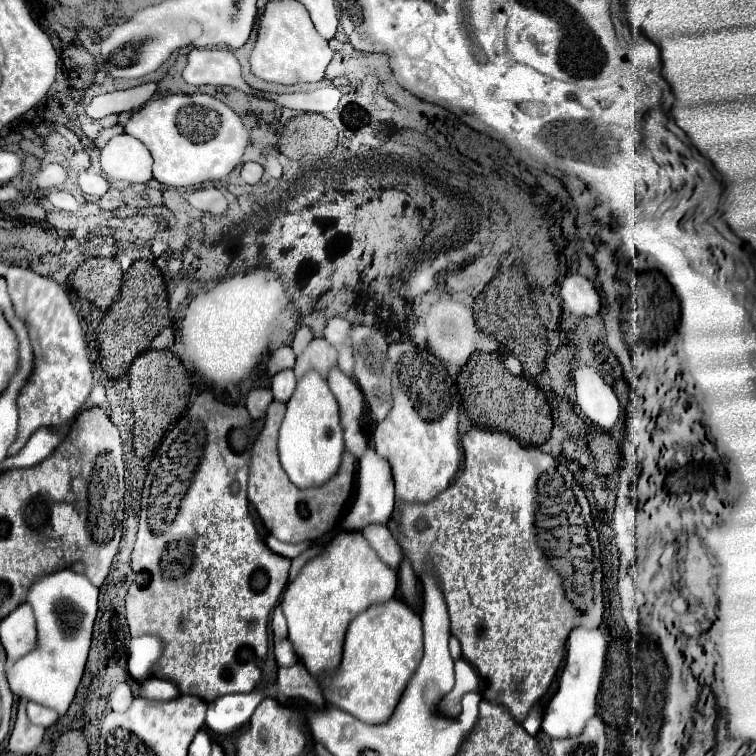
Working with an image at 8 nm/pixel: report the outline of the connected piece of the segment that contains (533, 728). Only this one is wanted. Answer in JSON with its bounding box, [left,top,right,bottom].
[522,704,542,736]

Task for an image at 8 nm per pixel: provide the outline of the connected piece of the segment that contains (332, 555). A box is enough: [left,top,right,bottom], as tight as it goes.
[280,532,398,682]

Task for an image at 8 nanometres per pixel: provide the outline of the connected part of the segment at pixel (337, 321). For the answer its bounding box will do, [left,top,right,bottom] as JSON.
[324,318,352,344]

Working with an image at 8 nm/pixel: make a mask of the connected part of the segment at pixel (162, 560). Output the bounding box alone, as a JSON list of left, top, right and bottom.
[126,430,290,702]

